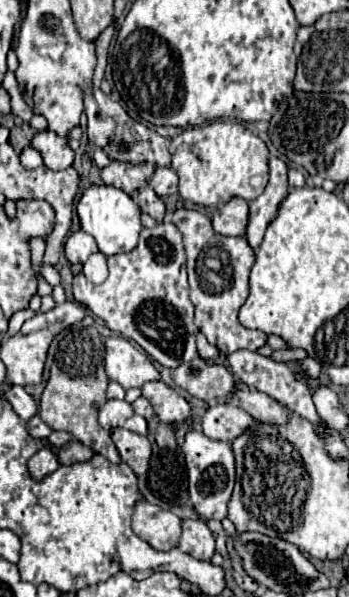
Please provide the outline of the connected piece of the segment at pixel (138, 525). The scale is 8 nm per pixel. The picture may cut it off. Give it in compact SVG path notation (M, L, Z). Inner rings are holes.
M141 501L133 513L133 531L153 549L169 551L179 543L181 519L171 511L161 509L159 505Z

